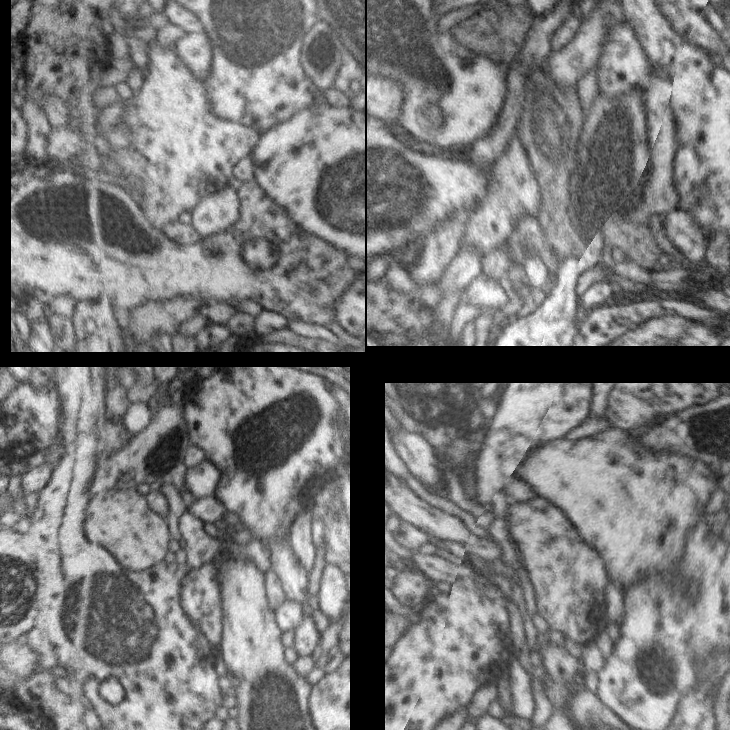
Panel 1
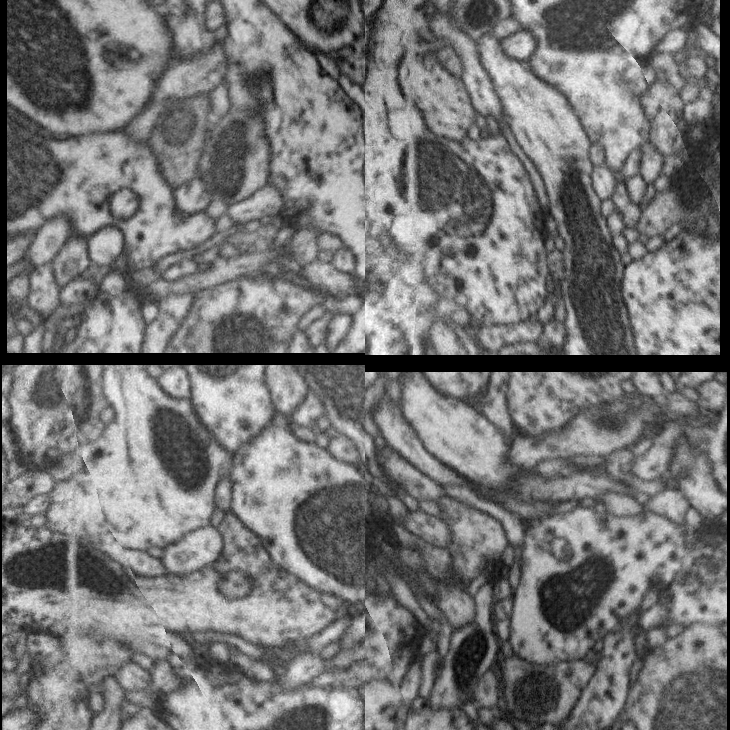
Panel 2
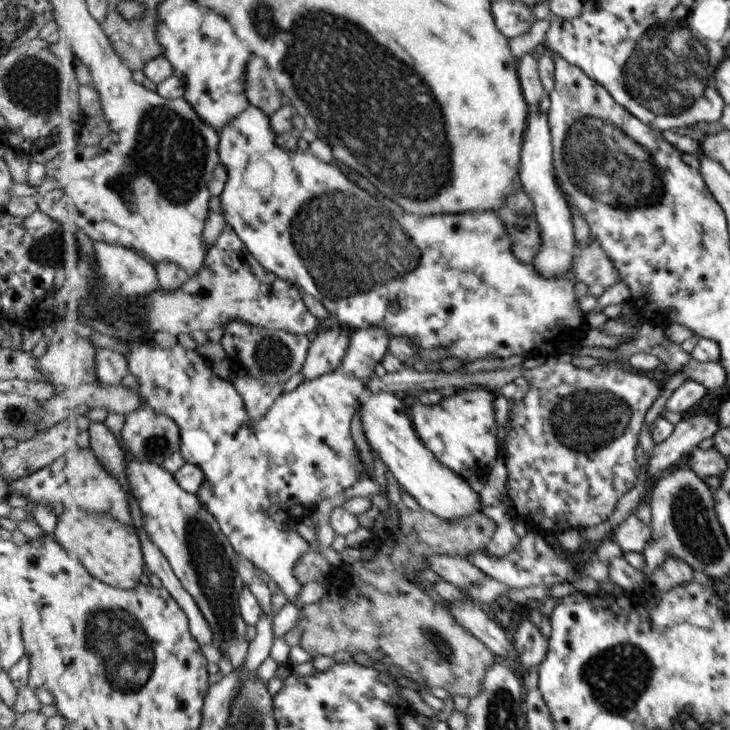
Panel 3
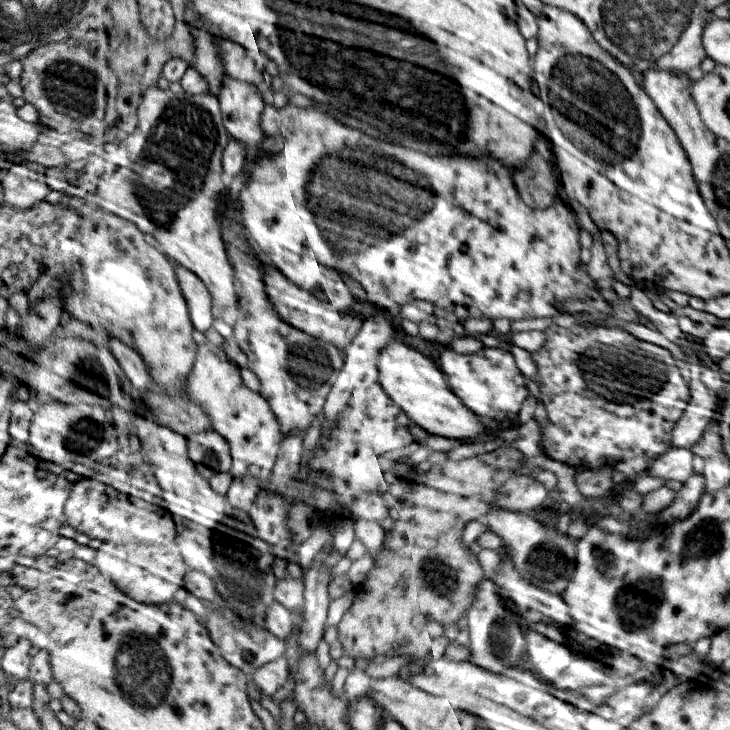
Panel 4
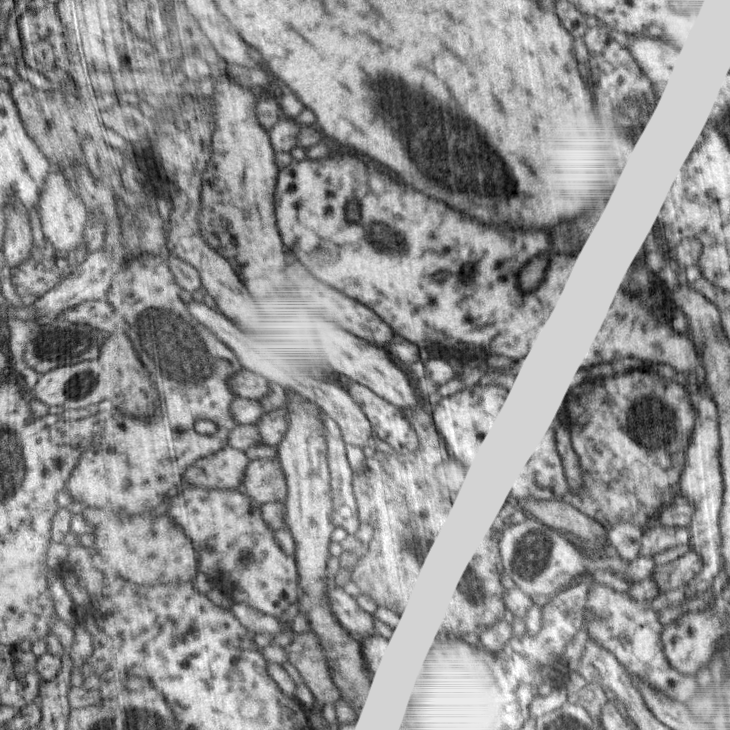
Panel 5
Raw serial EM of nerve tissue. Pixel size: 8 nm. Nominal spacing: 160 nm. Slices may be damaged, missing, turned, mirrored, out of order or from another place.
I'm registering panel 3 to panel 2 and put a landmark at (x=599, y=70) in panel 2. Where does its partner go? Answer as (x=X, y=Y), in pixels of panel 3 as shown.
(x=249, y=506)

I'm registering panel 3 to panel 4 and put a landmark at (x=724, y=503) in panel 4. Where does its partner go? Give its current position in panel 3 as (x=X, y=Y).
(x=673, y=578)

